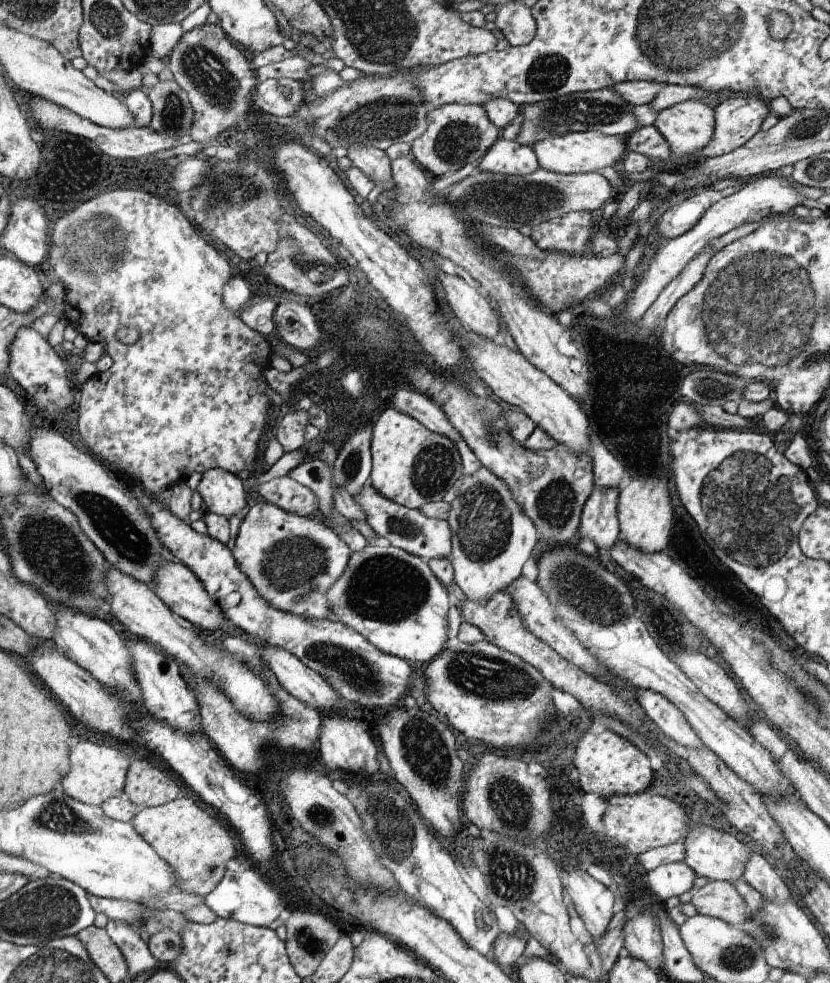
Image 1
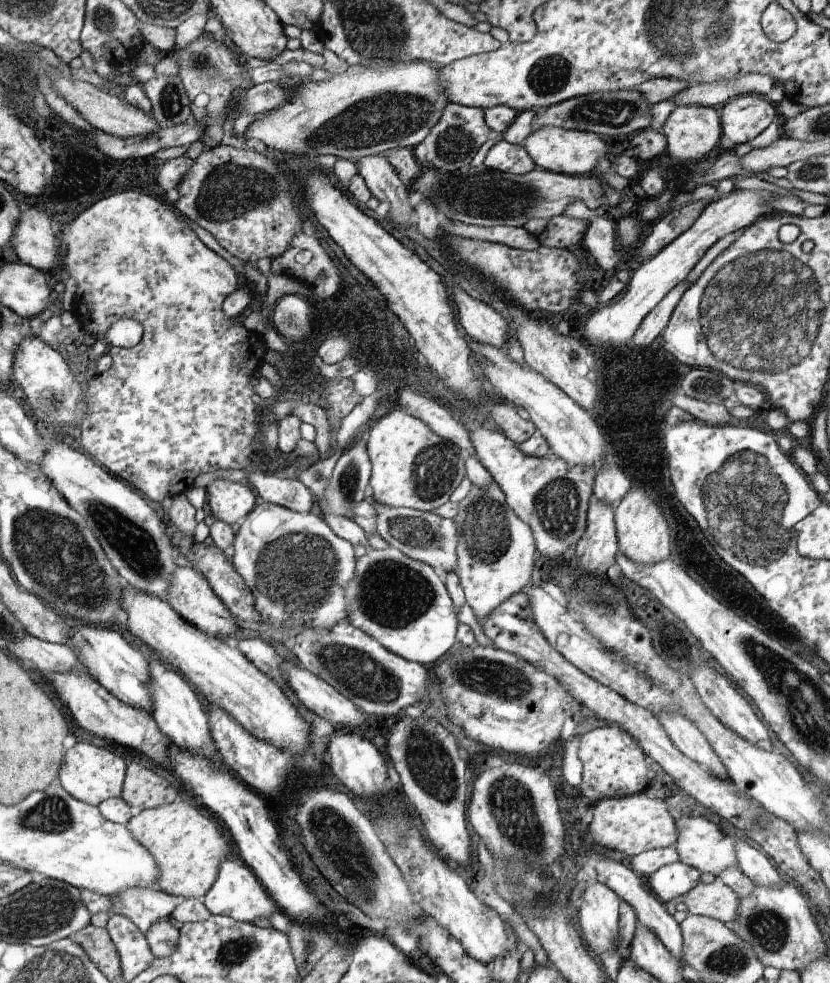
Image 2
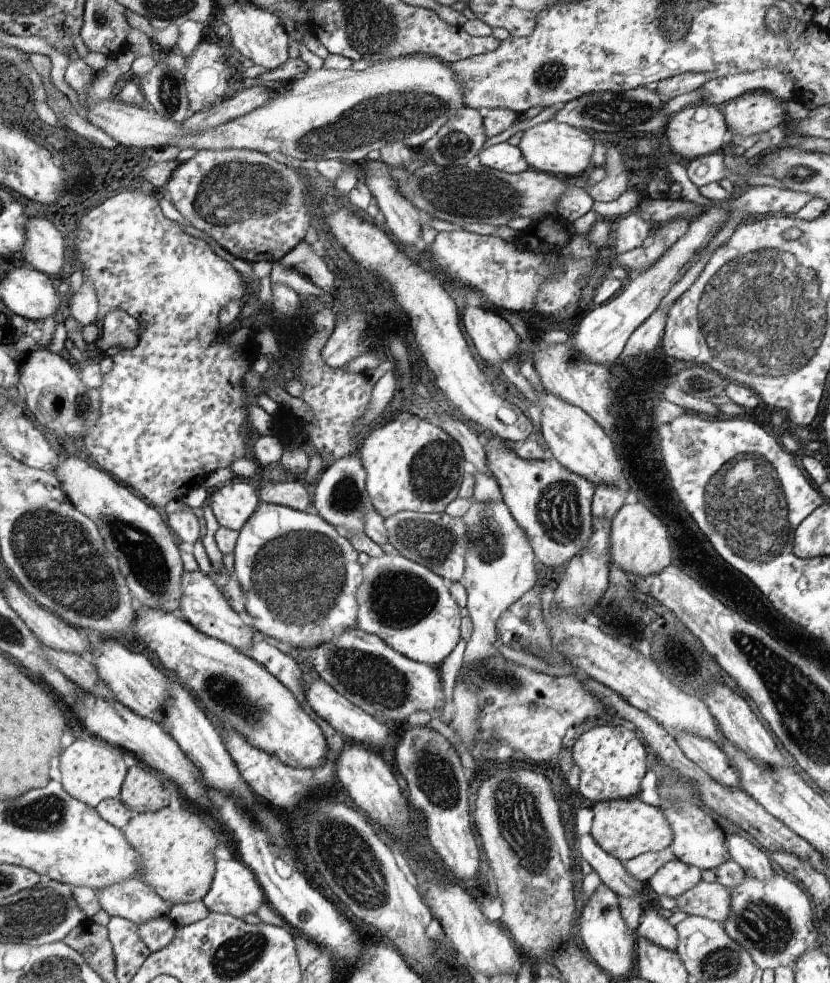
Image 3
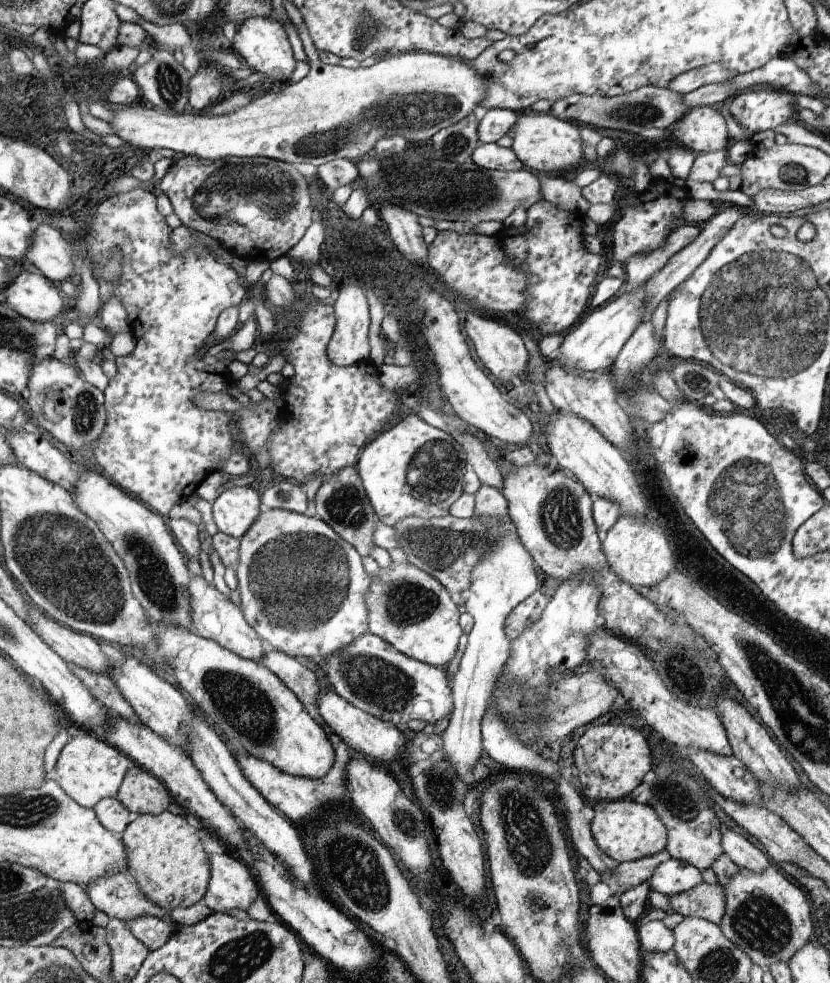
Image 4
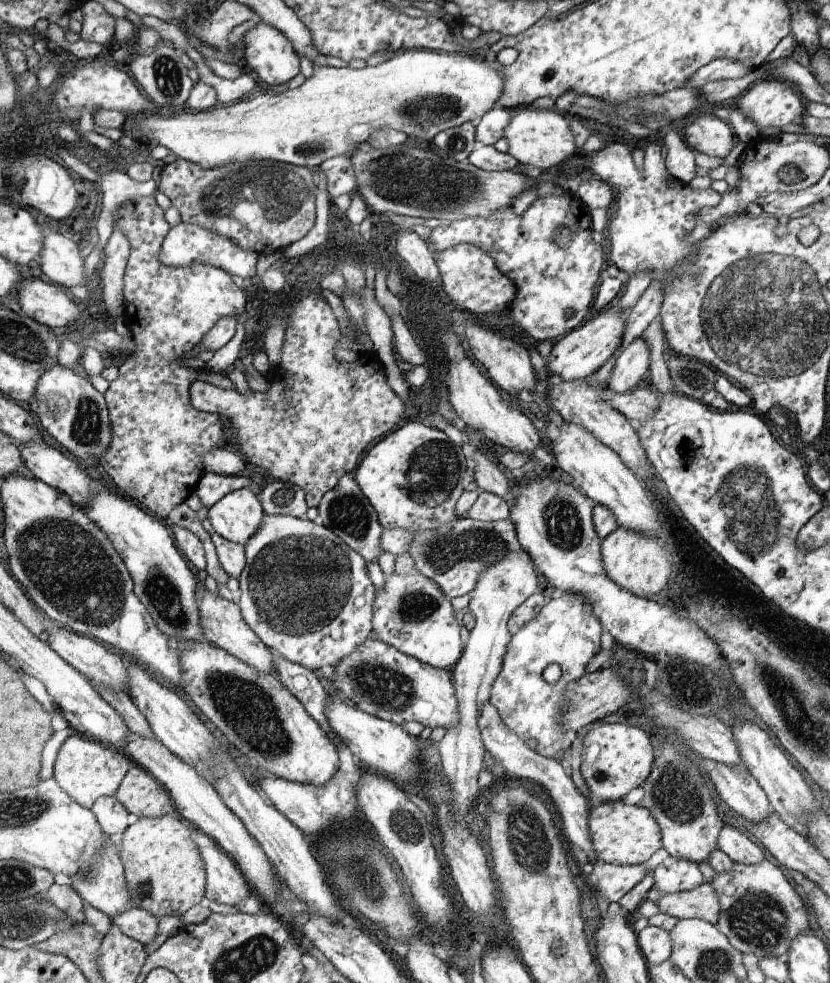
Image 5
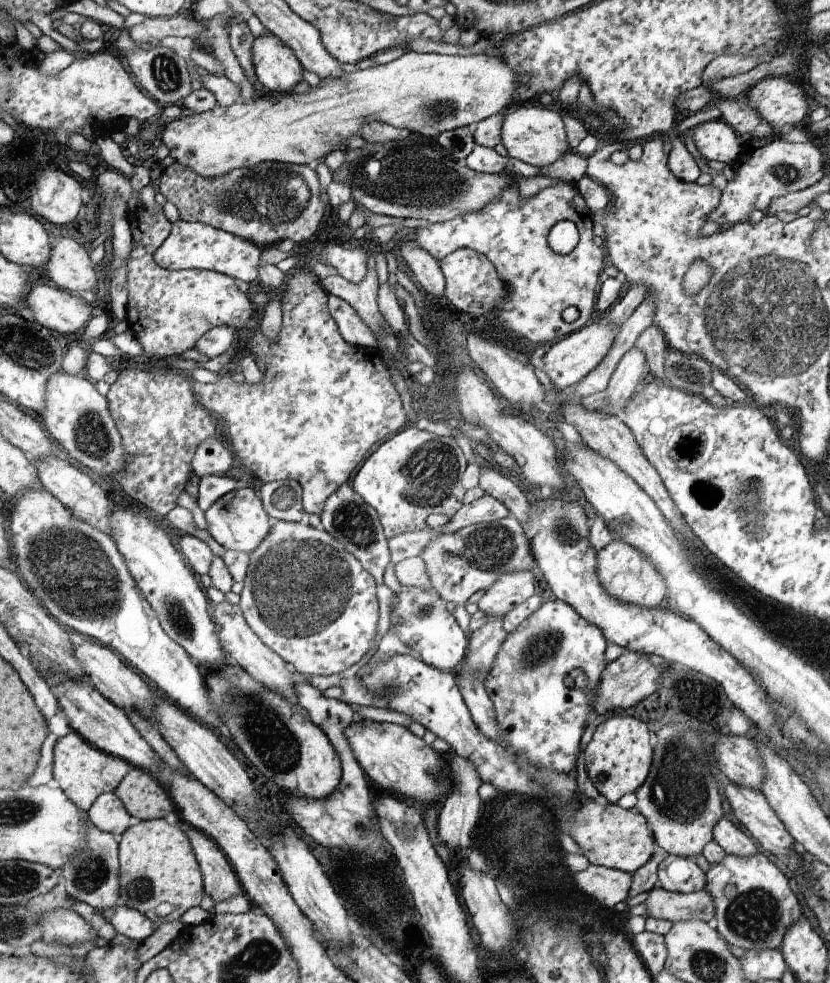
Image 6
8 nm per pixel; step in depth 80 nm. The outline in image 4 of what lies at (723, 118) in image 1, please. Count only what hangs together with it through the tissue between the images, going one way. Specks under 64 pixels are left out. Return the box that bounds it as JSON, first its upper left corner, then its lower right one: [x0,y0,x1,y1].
[725,86,797,134]

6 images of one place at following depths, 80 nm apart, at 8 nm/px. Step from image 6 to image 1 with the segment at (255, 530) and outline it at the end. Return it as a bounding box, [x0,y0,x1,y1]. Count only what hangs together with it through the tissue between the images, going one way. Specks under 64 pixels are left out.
[196,468,247,519]

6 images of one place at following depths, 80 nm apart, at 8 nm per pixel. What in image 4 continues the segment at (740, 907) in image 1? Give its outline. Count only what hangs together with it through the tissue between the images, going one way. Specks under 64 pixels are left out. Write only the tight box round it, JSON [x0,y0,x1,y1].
[669,881,725,924]

